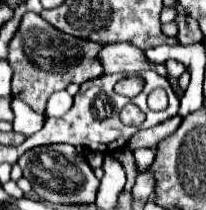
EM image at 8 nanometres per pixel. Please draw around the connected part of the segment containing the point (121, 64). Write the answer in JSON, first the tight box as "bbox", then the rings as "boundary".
{"bbox":[98,43,178,91],"boundary":[[[114,43],[114,45],[106,45],[102,47],[102,53],[98,53],[98,61],[104,67],[104,73],[138,73],[144,69],[154,69],[160,75],[164,75],[166,79],[170,79],[172,87],[178,91],[176,79],[168,77],[166,67],[164,65],[154,65],[150,61],[146,61],[146,57],[142,55],[142,51],[130,43]]]}

